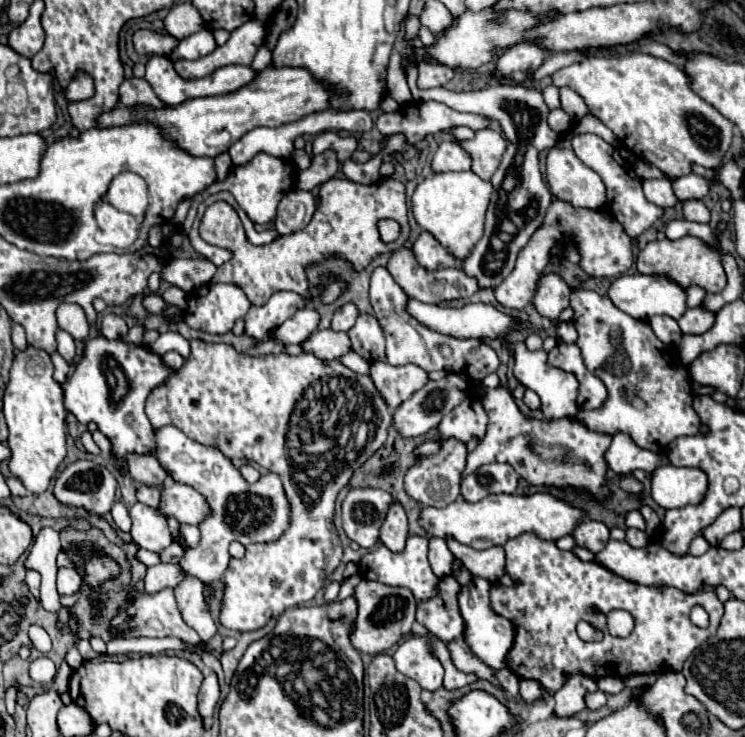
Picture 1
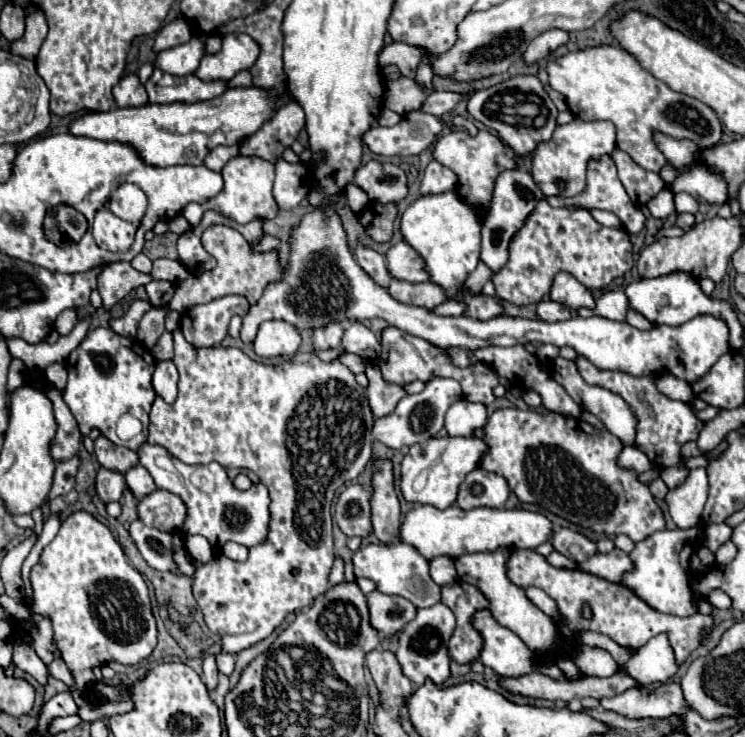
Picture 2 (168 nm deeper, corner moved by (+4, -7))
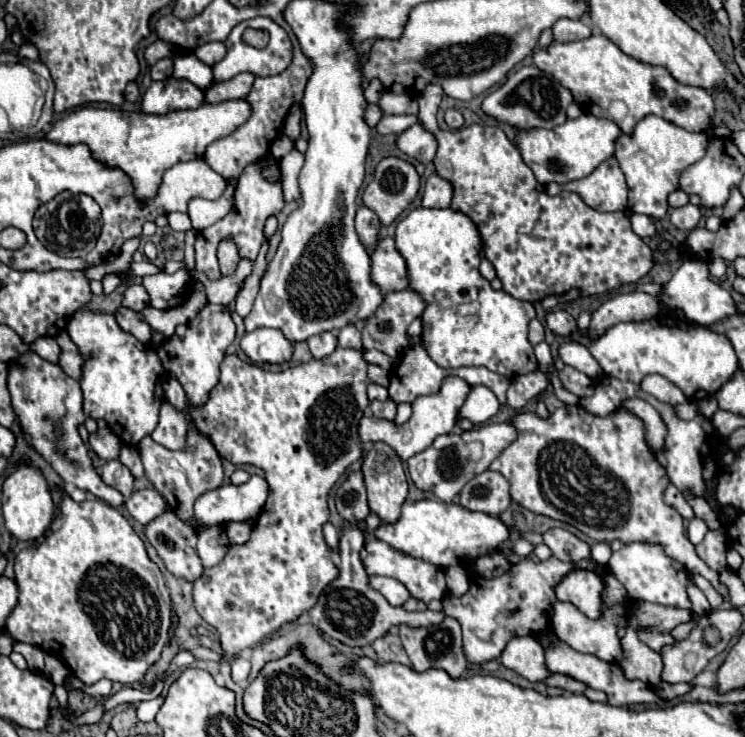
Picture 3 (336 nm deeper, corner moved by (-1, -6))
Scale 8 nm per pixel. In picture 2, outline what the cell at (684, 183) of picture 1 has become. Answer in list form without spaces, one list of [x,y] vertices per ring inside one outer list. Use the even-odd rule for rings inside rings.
[[[702,164],[694,166],[684,174],[678,174],[678,178],[670,188],[672,192],[688,192],[698,202],[708,204],[726,202],[726,184],[722,184],[722,176],[710,174],[706,168],[702,168]]]

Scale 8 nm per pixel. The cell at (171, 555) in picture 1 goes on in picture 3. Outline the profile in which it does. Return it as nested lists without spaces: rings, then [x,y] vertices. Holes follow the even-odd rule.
[[[237,657],[235,669],[231,669],[231,677],[233,677],[235,683],[243,683],[243,681],[247,681],[249,671],[251,671],[251,663],[245,657]]]

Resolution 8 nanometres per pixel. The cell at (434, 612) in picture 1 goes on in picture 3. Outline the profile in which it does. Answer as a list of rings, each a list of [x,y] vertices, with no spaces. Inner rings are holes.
[[[555,557],[537,563],[523,559],[511,565],[511,569],[501,577],[471,583],[471,589],[463,597],[447,595],[443,599],[443,611],[445,615],[455,617],[463,627],[463,651],[467,661],[479,665],[499,659],[513,637],[537,637],[545,629],[551,629],[553,605],[557,601],[555,587],[569,571],[573,571],[573,563],[565,563]]]

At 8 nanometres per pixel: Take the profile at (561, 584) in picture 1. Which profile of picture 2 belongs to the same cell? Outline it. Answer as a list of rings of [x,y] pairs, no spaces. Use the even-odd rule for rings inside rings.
[[[512,550],[508,560],[506,560],[506,572],[508,572],[508,578],[512,584],[516,584],[520,588],[536,586],[536,588],[544,590],[558,606],[560,618],[556,620],[556,626],[558,626],[558,634],[562,638],[562,644],[556,646],[556,650],[552,650],[552,652],[544,652],[544,654],[534,652],[536,664],[556,662],[558,658],[570,658],[578,646],[576,634],[586,632],[586,630],[606,634],[616,644],[620,644],[622,648],[630,648],[630,650],[638,650],[656,634],[666,632],[670,638],[670,646],[674,650],[674,656],[676,656],[676,664],[684,664],[688,660],[690,652],[694,652],[704,642],[704,630],[714,626],[712,616],[704,616],[700,612],[686,616],[686,618],[658,612],[654,608],[650,608],[642,598],[638,598],[628,586],[602,580],[602,578],[588,574],[584,570],[578,570],[578,568],[576,570],[556,568],[556,566],[548,564],[548,560],[542,554],[538,554],[536,550]],[[584,602],[588,602],[592,606],[592,612],[594,612],[592,620],[584,620],[580,616],[580,608]]]

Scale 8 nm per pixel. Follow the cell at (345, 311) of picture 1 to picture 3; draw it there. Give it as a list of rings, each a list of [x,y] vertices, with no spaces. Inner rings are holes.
[[[325,331],[325,333],[313,335],[313,337],[307,341],[307,345],[309,345],[309,351],[311,351],[311,355],[313,355],[315,359],[323,359],[323,357],[331,355],[331,351],[335,351],[335,347],[337,347],[337,337],[335,337],[333,333]]]

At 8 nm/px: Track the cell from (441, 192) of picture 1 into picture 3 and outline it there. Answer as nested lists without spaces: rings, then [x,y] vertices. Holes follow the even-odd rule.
[[[413,209],[405,219],[399,221],[395,229],[395,249],[403,255],[409,273],[409,289],[419,293],[425,301],[423,321],[423,347],[429,357],[439,367],[465,367],[465,365],[483,365],[499,375],[509,379],[525,375],[537,369],[537,359],[533,345],[527,339],[527,325],[535,319],[535,307],[529,301],[519,301],[505,291],[495,291],[485,277],[479,273],[479,251],[481,239],[477,227],[467,219],[467,215],[451,209]],[[467,289],[465,295],[461,291]]]

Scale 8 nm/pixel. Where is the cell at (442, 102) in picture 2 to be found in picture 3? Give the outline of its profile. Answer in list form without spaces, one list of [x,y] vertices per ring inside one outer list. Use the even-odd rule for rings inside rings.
[[[385,91],[377,105],[383,115],[407,115],[407,113],[417,115],[415,97],[409,97],[409,95],[395,95]]]

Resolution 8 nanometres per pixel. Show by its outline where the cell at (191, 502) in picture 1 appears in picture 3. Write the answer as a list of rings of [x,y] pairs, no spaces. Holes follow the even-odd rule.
[[[139,489],[129,499],[125,499],[123,505],[129,511],[129,515],[143,525],[167,511],[165,499],[155,489]]]

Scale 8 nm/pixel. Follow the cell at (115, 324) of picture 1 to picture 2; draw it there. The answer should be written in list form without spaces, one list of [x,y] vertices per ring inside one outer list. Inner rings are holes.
[[[130,262],[108,264],[98,276],[98,292],[102,296],[102,308],[110,312],[112,306],[118,304],[130,290],[146,286],[150,280],[152,276],[134,270]]]

